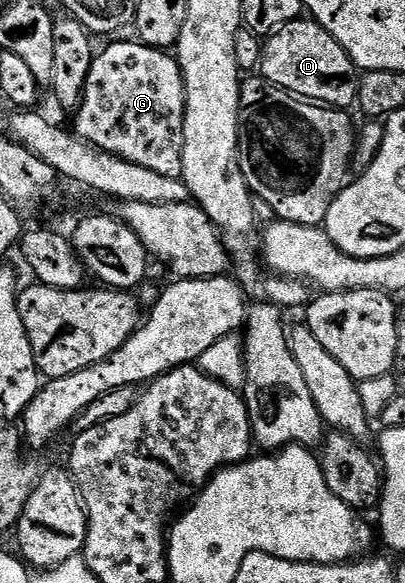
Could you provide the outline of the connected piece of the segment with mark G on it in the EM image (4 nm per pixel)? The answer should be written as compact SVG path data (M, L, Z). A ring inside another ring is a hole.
M123 40L120 44L111 44L107 49L100 51L89 70L89 78L83 87L83 100L80 102L77 111L74 113L75 125L73 131L76 136L86 140L94 148L101 148L104 152L108 152L113 156L120 156L122 160L143 166L145 170L153 170L157 174L165 174L166 176L182 177L183 174L183 107L187 99L185 98L185 90L183 89L183 75L179 69L179 61L170 51L161 48L151 48L148 44L142 42L134 42Z

